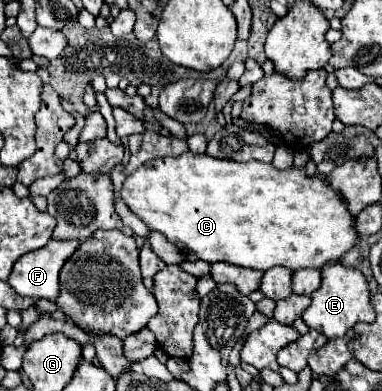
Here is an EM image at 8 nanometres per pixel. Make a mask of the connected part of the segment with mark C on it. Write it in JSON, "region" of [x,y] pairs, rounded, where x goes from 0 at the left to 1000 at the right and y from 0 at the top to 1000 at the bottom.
{"region":[[[487,386],[466,402],[424,402],[377,417],[330,453],[314,494],[335,535],[366,555],[393,591],[424,596],[487,652],[545,673],[592,668],[675,693],[696,693],[717,678],[743,678],[764,693],[791,683],[838,688],[859,668],[885,668],[937,616],[921,586],[927,555],[906,540],[906,519],[895,519],[885,494],[838,453],[806,453],[801,437],[775,427],[733,437],[681,412],[618,417]]]}

